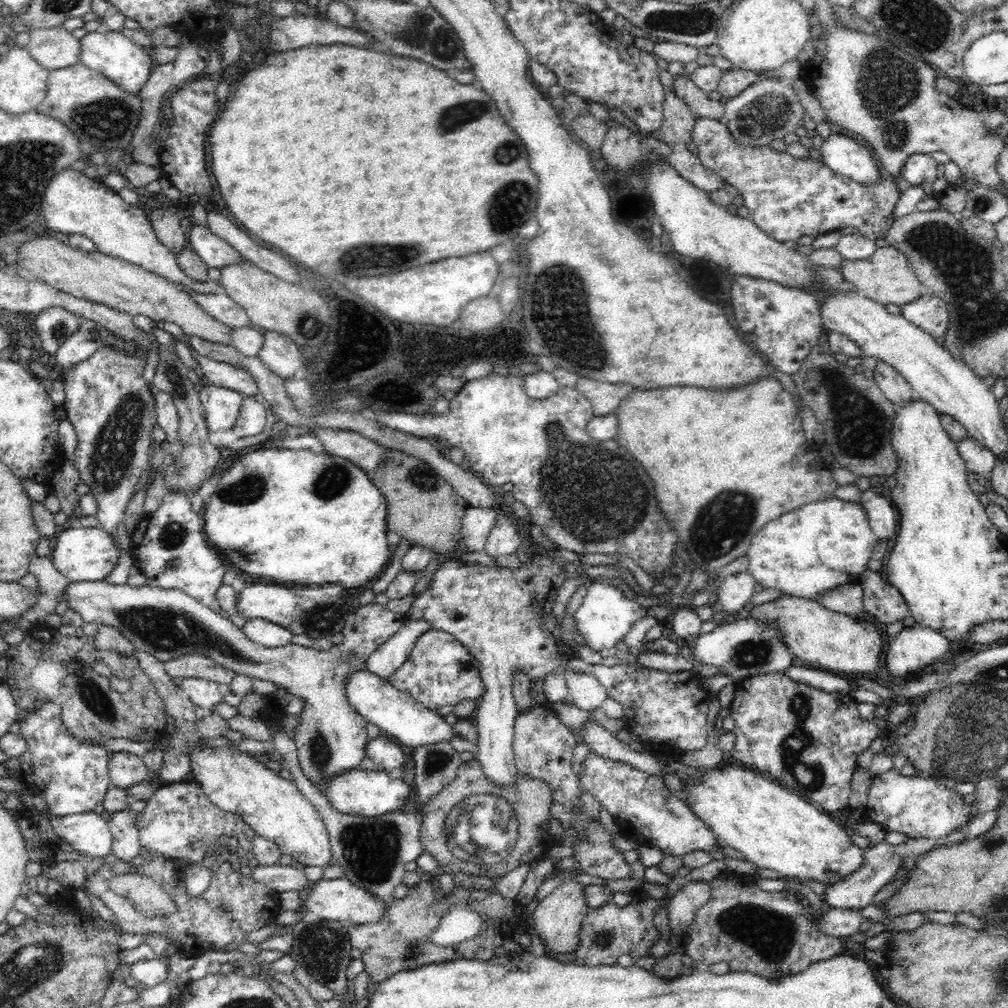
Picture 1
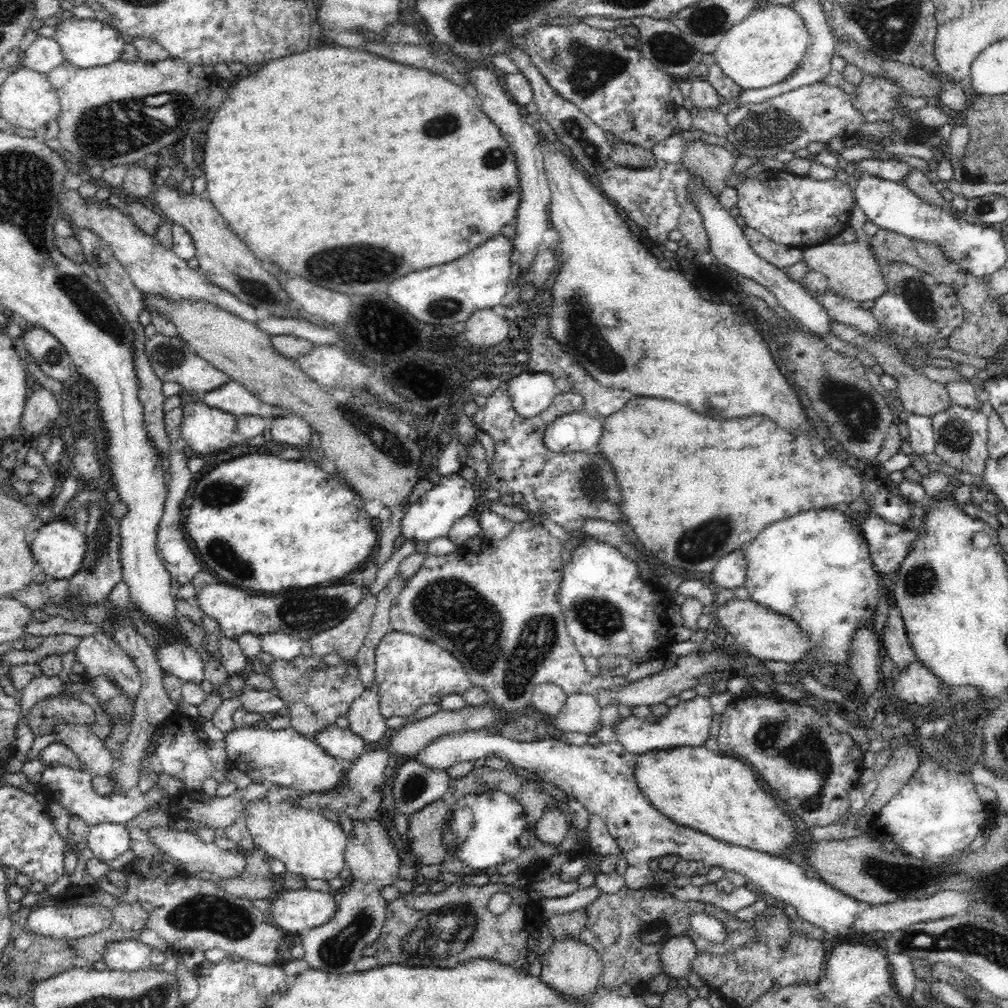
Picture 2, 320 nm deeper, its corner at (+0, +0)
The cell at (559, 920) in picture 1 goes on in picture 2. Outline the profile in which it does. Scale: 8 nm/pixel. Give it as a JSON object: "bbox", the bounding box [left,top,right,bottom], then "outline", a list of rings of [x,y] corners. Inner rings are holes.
{"bbox":[540,938,603,999],"outline":[[[556,938],[552,942],[552,948],[546,949],[542,955],[542,974],[540,980],[551,986],[564,998],[586,999],[600,986],[603,974],[601,956],[586,942],[580,942],[579,938]]]}

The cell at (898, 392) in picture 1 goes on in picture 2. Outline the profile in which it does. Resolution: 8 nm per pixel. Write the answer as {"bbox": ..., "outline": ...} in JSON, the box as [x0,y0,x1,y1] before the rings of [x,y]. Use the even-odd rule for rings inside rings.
{"bbox":[904,415,941,455],"outline":[[[906,415],[904,420],[907,422],[909,443],[913,452],[917,455],[923,455],[941,451],[930,417]]]}

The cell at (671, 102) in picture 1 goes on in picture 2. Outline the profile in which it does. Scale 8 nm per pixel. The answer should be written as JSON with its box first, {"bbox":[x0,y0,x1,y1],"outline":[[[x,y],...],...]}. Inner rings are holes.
{"bbox":[682,140,736,195],"outline":[[[692,140],[686,144],[682,152],[682,165],[689,173],[700,176],[704,185],[712,195],[718,195],[726,188],[726,180],[732,166],[736,164],[736,157],[732,150],[707,143],[702,140]]]}

